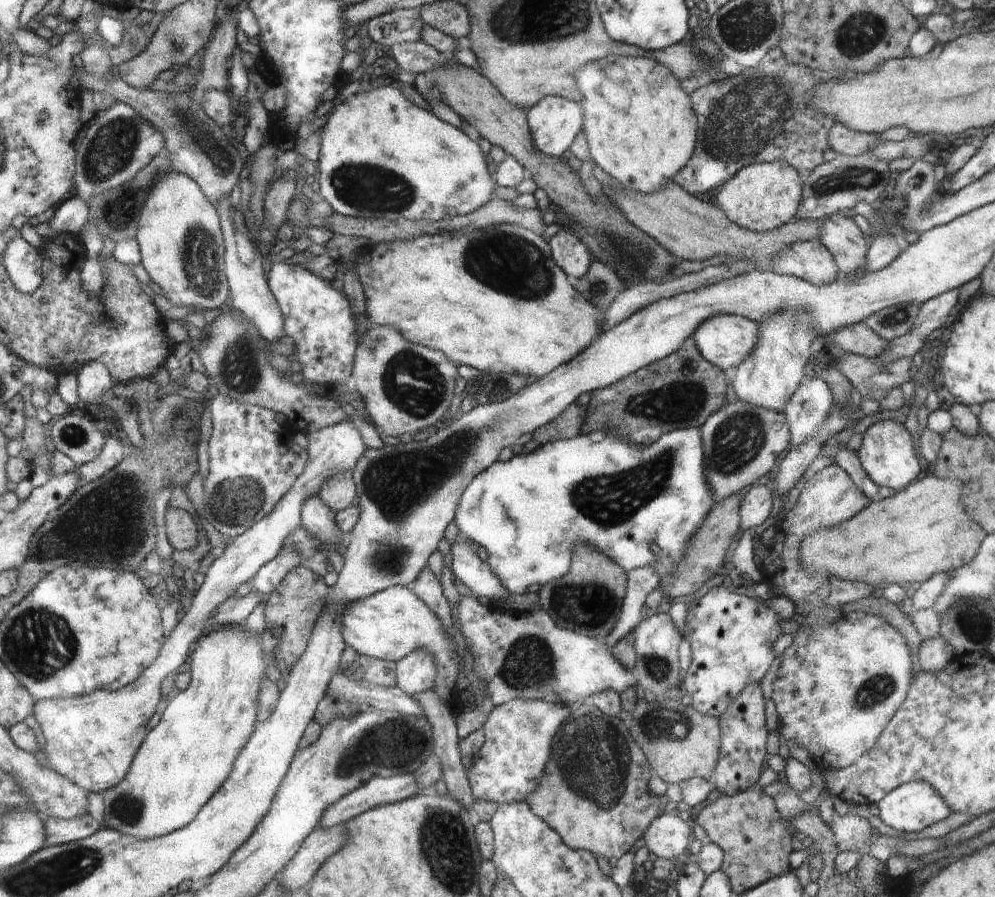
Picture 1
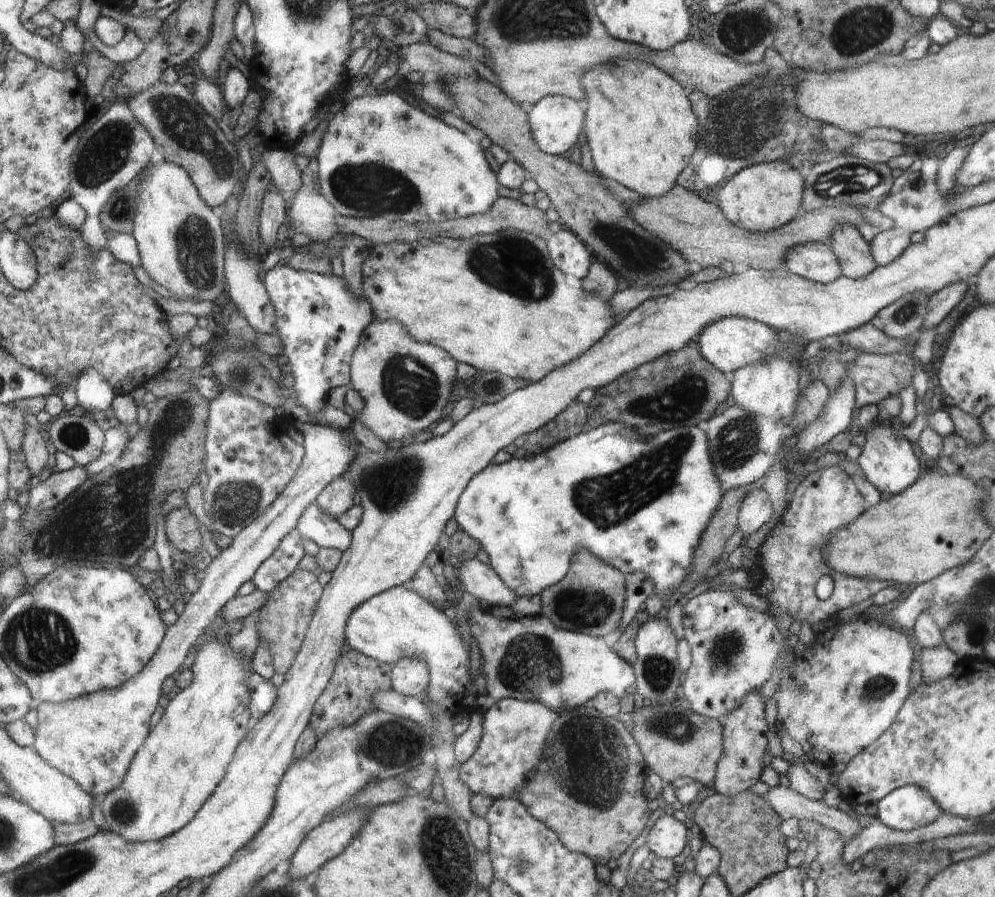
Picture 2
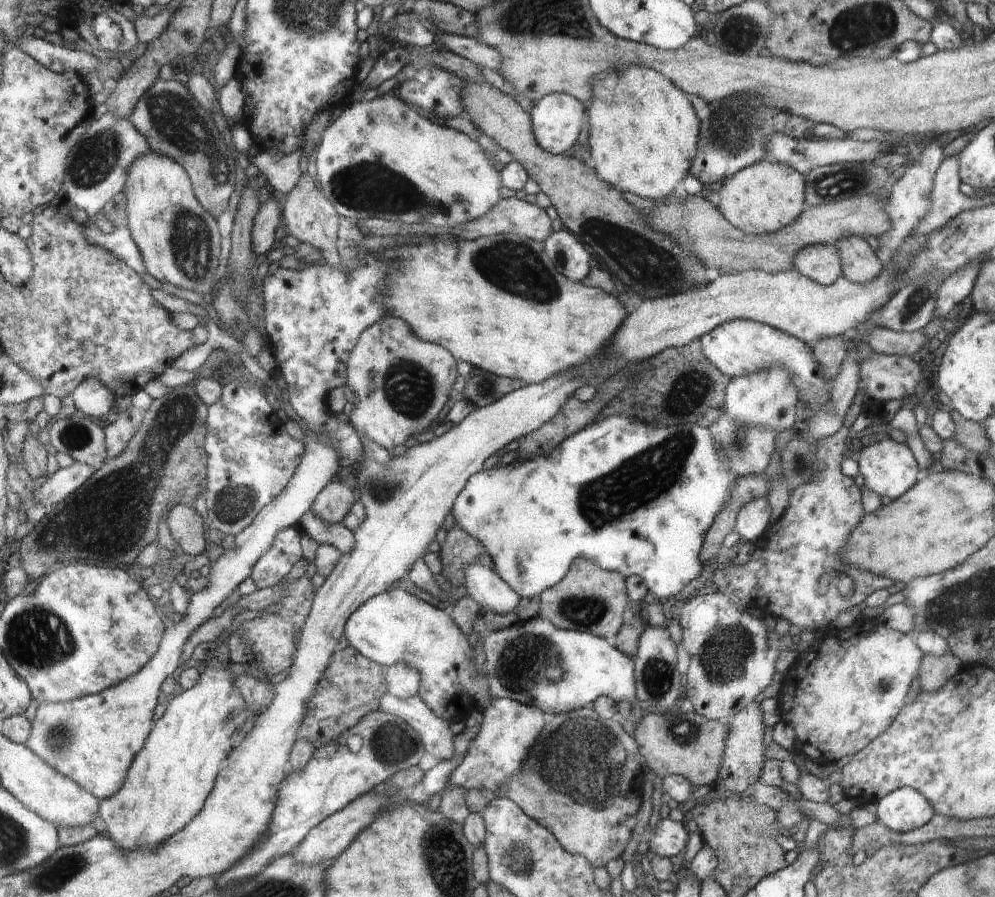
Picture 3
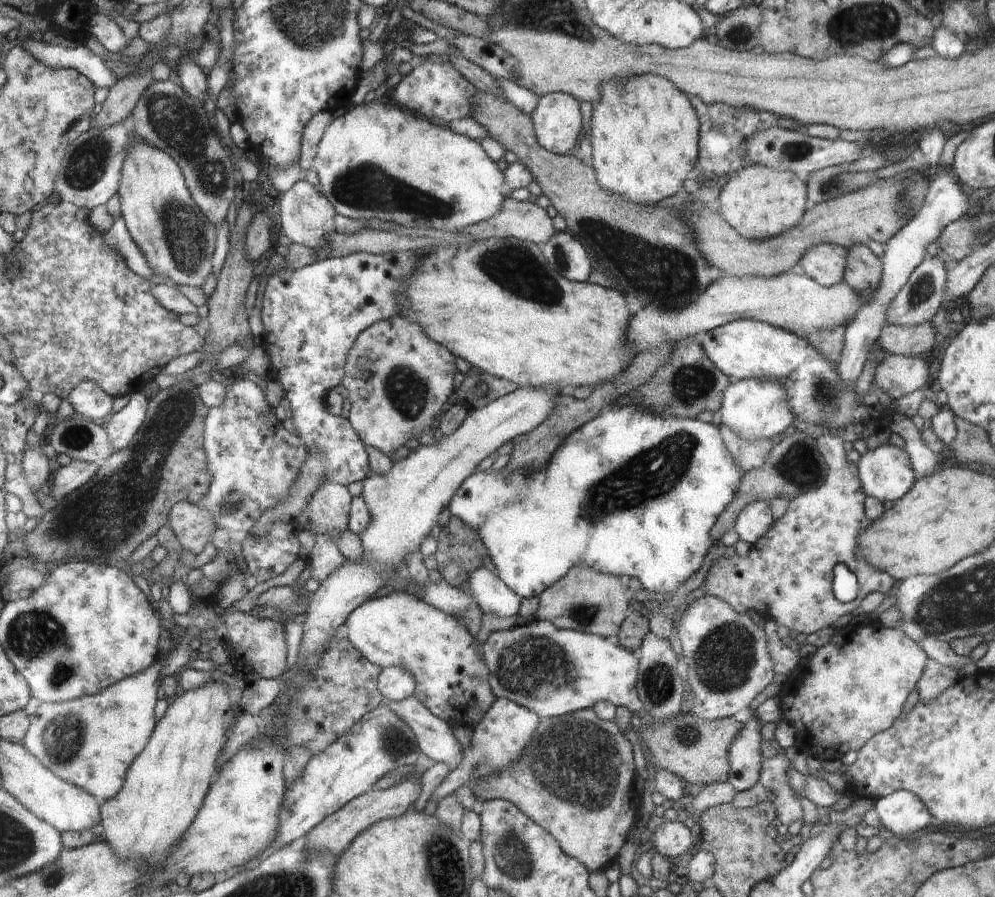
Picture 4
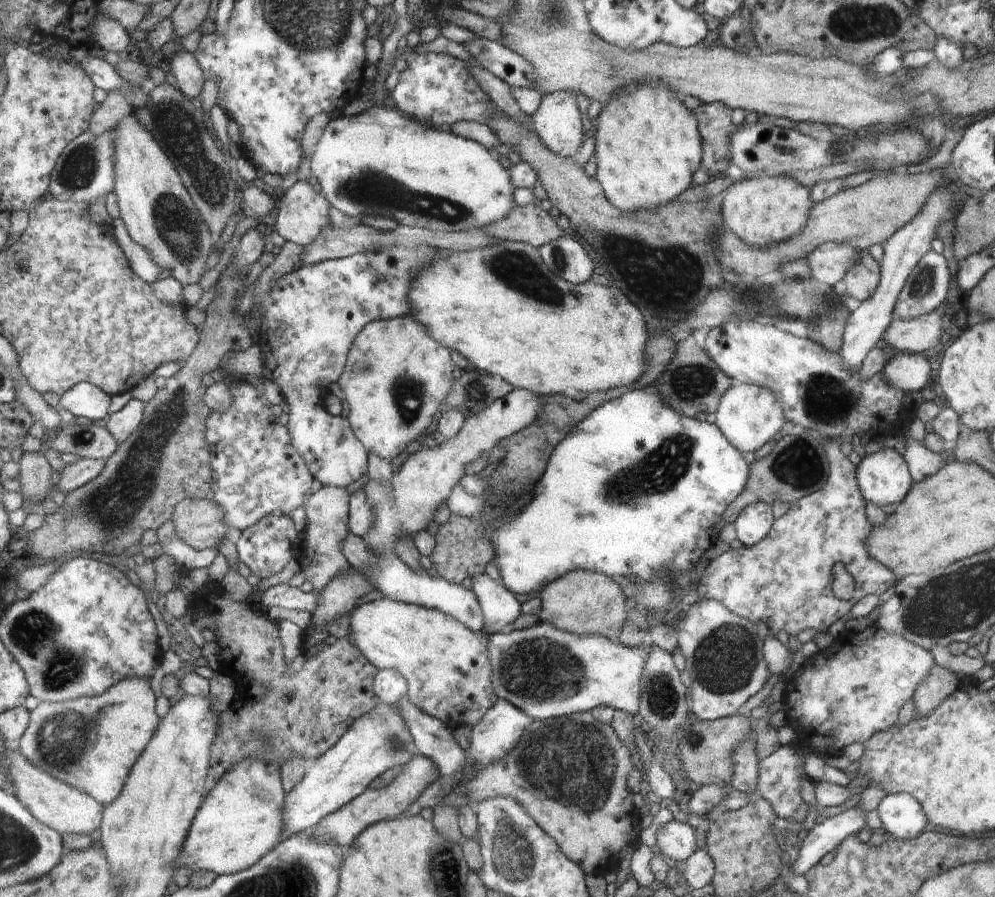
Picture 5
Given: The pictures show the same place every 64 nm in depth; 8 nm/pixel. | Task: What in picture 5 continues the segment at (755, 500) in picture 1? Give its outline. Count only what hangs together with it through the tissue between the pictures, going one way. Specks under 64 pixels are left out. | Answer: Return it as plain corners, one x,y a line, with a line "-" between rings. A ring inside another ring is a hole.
763,502
746,505
744,512
733,522
737,539
747,547
757,545
768,536
774,521
770,505

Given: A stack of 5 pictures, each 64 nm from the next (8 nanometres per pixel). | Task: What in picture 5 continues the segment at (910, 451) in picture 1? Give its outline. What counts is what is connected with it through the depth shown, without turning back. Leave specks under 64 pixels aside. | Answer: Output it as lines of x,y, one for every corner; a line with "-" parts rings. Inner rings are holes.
886,446
861,458
857,481
866,502
882,508
904,501
914,484
904,455

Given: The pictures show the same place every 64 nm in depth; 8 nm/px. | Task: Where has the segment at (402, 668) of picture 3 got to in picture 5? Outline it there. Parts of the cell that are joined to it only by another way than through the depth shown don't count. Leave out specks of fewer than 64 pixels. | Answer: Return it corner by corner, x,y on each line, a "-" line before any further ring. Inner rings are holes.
380,669
373,682
373,691
382,702
393,705
409,694
409,680
396,669

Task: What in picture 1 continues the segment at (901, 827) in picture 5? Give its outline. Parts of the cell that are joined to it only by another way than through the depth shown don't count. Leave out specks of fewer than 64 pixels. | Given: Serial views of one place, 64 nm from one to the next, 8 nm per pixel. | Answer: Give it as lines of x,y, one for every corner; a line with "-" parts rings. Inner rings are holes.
916,780
905,782
891,790
878,802
878,815
884,824
900,832
920,832
930,824
936,824
948,817
953,810
946,804
945,798
930,786
929,782

